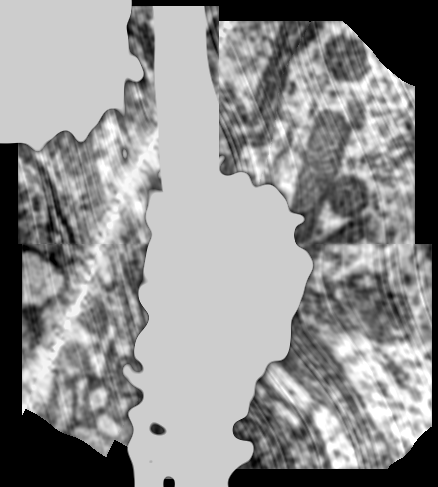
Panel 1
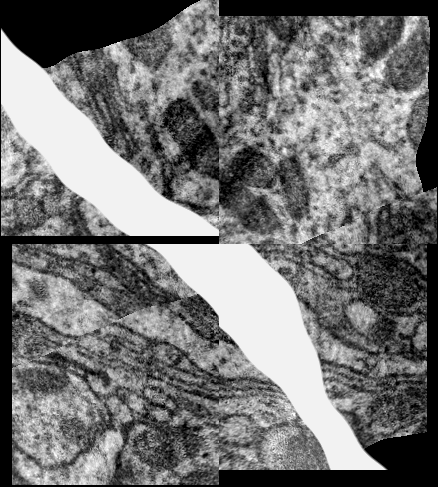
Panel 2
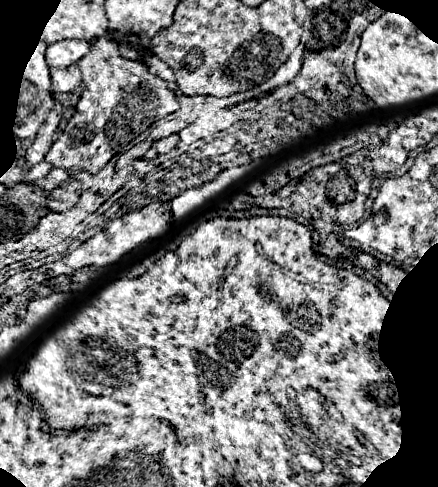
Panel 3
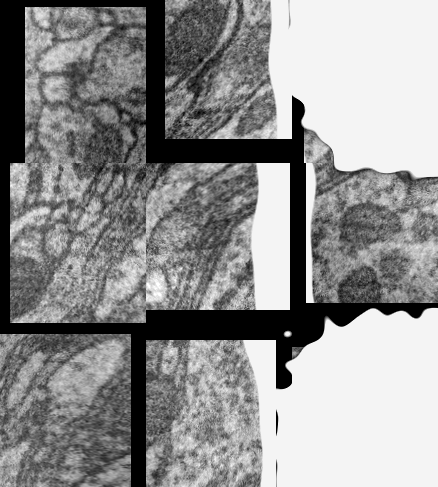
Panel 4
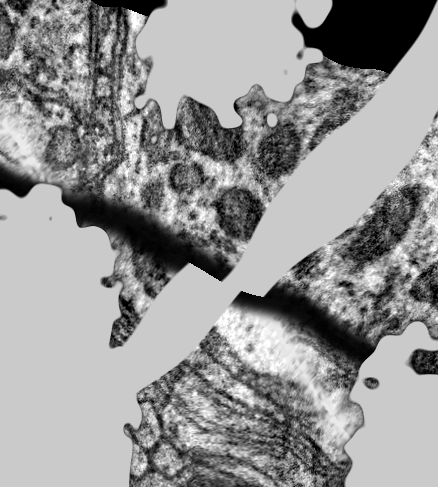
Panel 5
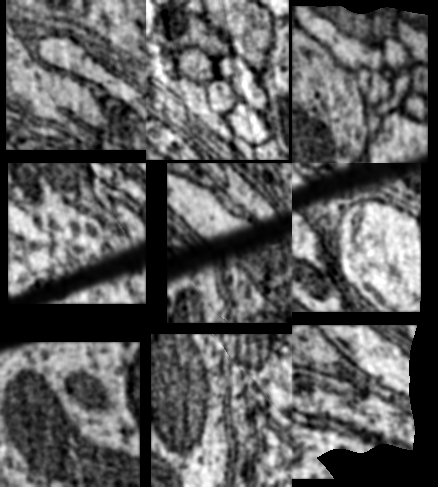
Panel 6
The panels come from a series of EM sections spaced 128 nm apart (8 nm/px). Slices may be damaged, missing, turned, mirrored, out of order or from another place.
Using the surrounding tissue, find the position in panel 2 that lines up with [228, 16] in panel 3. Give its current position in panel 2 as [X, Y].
[37, 430]

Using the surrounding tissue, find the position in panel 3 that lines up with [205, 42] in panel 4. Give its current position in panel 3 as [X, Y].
[259, 70]

